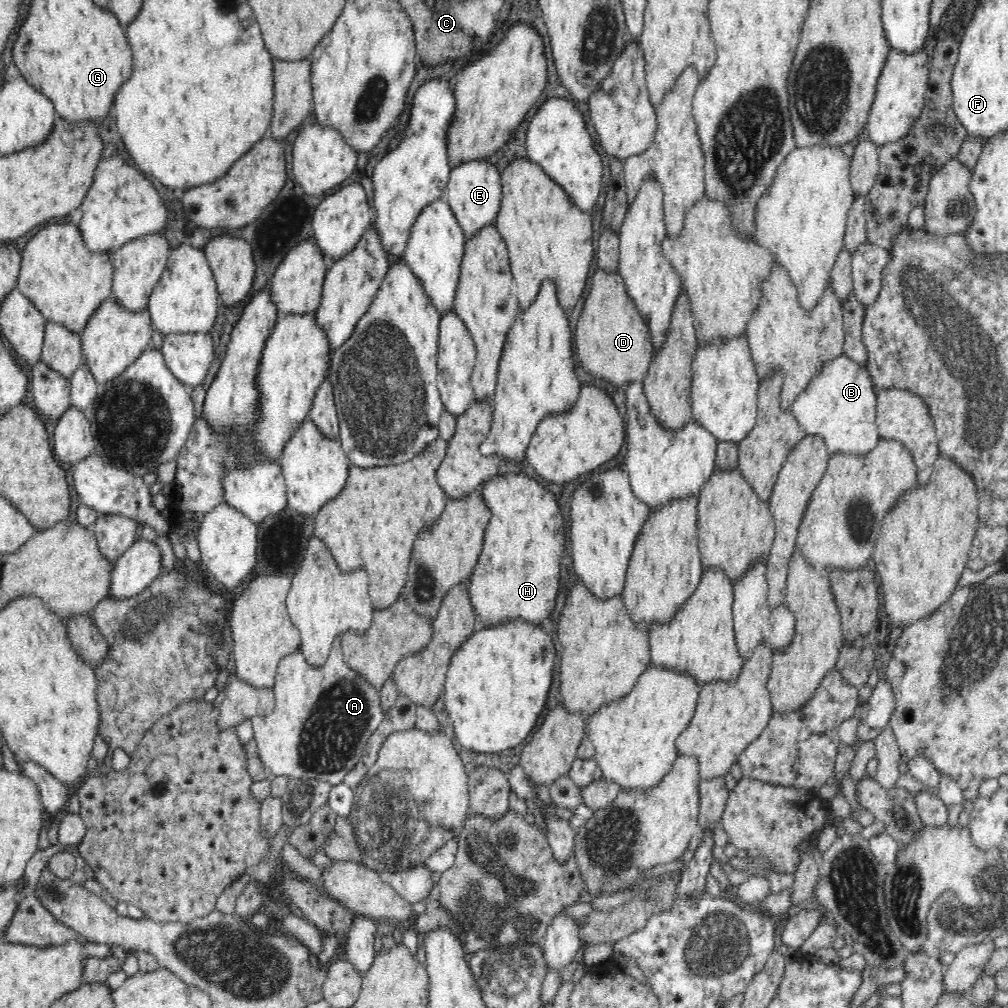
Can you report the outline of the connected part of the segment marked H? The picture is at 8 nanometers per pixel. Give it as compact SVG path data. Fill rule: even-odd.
M522 473L496 475L482 486L482 494L491 517L486 524L482 550L470 576L467 588L478 618L477 626L496 626L512 619L520 619L530 624L542 624L550 618L556 608L556 594L560 584L560 558L566 546L564 520L558 510L554 496L542 487L536 479Z

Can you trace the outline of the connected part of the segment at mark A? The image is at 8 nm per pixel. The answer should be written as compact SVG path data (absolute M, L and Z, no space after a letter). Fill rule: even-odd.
M340 638L334 640L328 662L325 662L322 668L312 668L304 658L300 647L296 652L290 652L278 662L274 682L272 688L275 696L274 710L268 716L251 718L253 739L265 768L274 776L320 780L329 782L332 786L342 783L346 774L361 760L372 732L385 719L385 713L380 708L379 690L346 664Z

